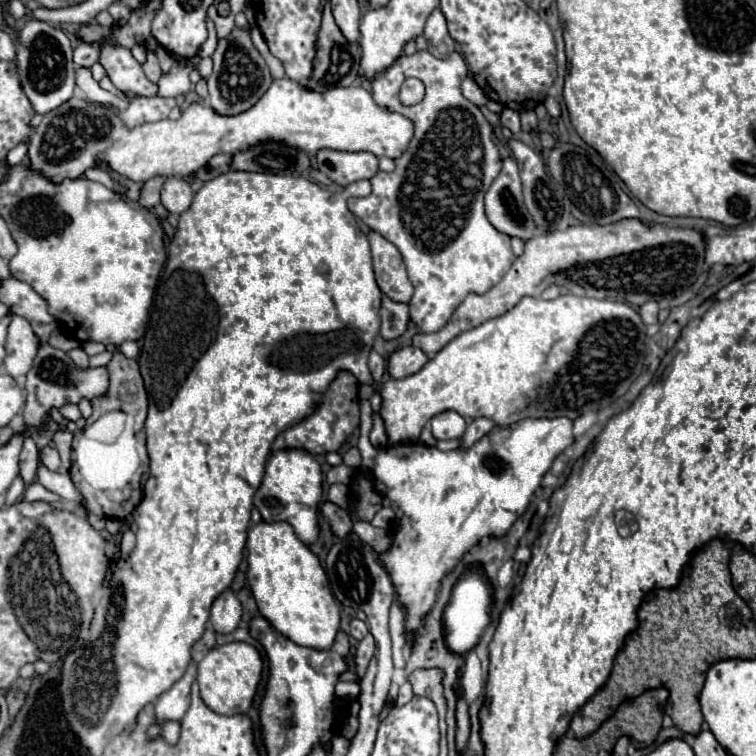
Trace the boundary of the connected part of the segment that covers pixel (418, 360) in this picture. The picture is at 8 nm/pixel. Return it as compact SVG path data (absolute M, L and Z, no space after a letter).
M407 346L391 354L387 372L391 374L391 378L405 378L411 376L413 372L419 372L425 364L427 364L427 356L419 348Z

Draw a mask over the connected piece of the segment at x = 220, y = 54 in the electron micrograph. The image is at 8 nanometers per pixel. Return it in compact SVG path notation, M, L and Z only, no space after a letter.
M235 26L227 38L219 40L217 50L213 54L213 74L207 80L209 106L221 116L235 116L257 104L257 100L267 92L269 86L271 86L269 68L259 50L253 46L249 28Z

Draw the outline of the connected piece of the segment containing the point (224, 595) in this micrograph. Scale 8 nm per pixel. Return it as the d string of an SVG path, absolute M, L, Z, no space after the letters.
M231 590L221 592L211 606L211 626L219 634L233 632L241 622L241 602Z

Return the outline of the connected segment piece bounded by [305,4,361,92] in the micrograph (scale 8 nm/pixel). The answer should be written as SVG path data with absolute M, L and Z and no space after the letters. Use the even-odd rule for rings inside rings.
M325 4L321 28L317 34L317 56L313 58L313 76L305 82L305 88L315 90L315 92L327 92L327 90L337 88L337 86L351 86L359 74L359 58L361 58L359 44L347 42L343 38L341 30L337 28L337 24L333 20L329 4Z

